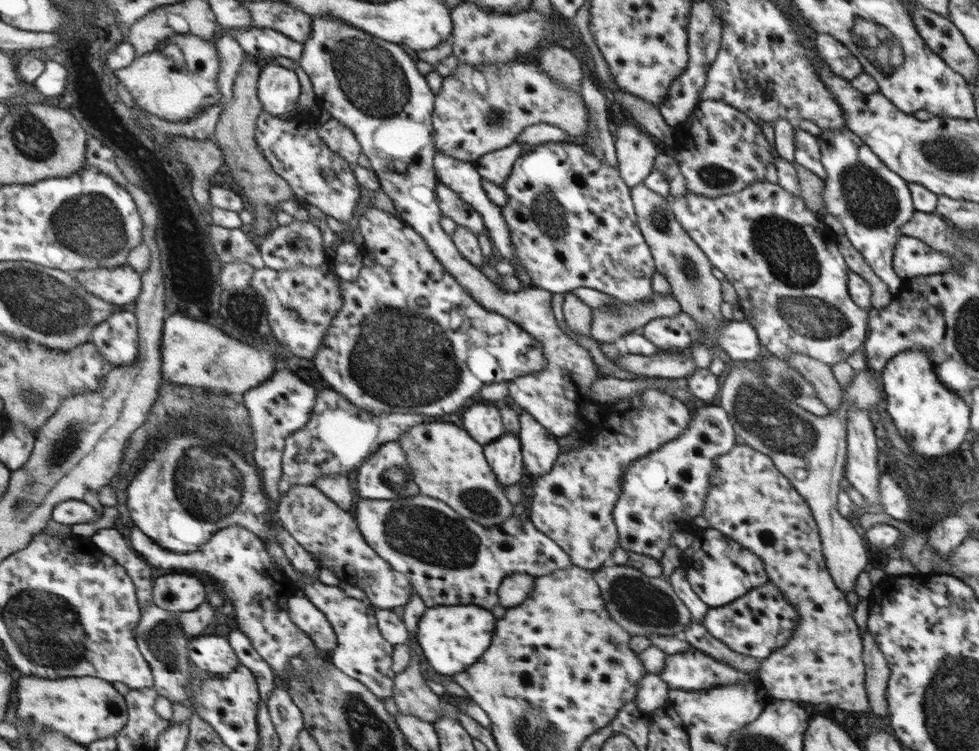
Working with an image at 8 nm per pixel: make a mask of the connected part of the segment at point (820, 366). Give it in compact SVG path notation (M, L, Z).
M800 352L792 353L788 362L816 388L820 400L828 406L830 413L840 408L843 387L833 375L830 365Z

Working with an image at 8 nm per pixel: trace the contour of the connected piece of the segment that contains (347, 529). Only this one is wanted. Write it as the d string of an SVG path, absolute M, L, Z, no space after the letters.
M315 484L294 485L290 493L283 495L277 516L294 538L315 555L323 568L363 590L370 606L375 609L404 606L416 593L410 579L393 570L364 540L357 526L356 513L341 508Z

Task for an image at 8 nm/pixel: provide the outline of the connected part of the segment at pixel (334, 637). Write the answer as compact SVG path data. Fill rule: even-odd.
M306 594L291 598L292 619L311 635L316 644L331 653L338 646L338 634L328 615L320 610Z

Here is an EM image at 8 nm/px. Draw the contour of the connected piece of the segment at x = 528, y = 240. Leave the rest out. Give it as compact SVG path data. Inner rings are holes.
M564 140L535 145L512 166L511 176L502 188L508 195L503 217L511 229L515 256L528 269L532 286L563 295L580 287L593 288L626 304L648 301L653 296L658 268L650 244L640 234L630 188L622 182L616 168L595 158L582 142Z

